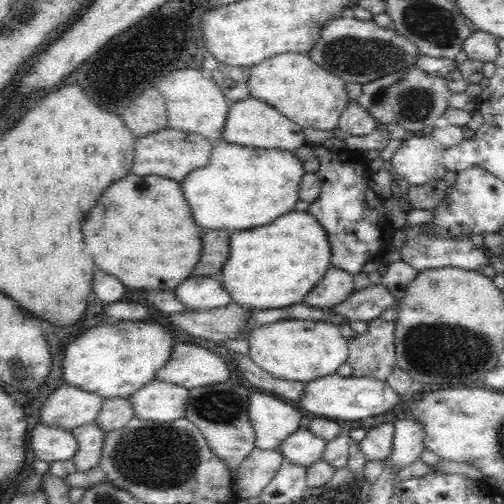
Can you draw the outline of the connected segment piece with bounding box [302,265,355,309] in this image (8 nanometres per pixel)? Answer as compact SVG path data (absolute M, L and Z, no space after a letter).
M331 265L302 302L311 307L329 309L346 300L355 291L354 285L353 275Z

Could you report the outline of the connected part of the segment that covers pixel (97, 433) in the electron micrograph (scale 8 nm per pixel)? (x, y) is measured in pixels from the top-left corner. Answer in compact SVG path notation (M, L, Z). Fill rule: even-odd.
M86 423L73 429L78 441L78 450L72 455L72 462L78 472L86 472L94 466L99 466L102 456L103 438L109 433L99 424Z

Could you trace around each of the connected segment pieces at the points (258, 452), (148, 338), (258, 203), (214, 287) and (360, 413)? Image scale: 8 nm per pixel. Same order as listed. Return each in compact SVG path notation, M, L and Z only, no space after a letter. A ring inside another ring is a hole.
M279 447L272 450L255 448L236 467L232 481L234 491L242 499L257 497L284 460Z
M114 321L114 326L94 326L66 346L62 358L64 384L96 394L102 399L130 397L155 379L156 371L168 362L174 336L166 325L149 321Z
M221 140L214 144L210 161L206 166L190 172L180 187L184 198L190 205L194 222L202 228L216 228L216 230L241 231L270 224L283 214L295 210L299 200L298 188L304 176L304 167L295 152L283 149L254 149L230 144Z
M190 276L172 290L176 298L192 310L214 309L231 303L230 293L219 277Z
M337 373L322 376L304 383L304 394L298 398L298 406L302 406L311 416L326 418L342 418L342 420L360 420L396 409L398 402L404 398L398 395L387 381L370 377L344 377Z

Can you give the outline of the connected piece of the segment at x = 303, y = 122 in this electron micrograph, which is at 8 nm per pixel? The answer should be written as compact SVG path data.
M284 52L249 67L247 87L249 96L272 105L300 127L332 131L338 128L340 116L351 102L344 89L346 84L339 76L314 64L308 56Z

